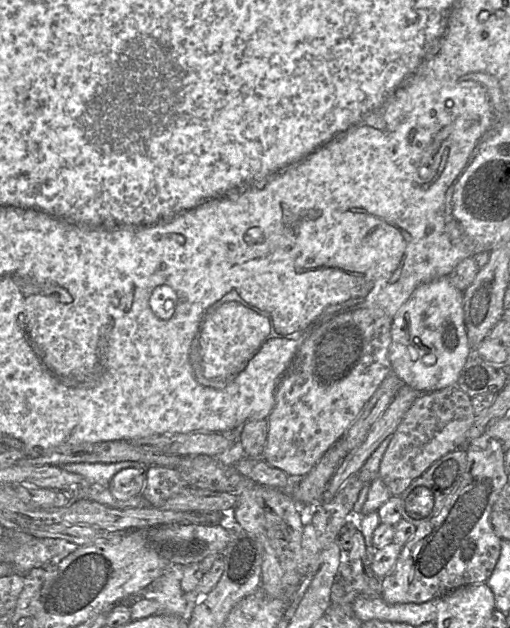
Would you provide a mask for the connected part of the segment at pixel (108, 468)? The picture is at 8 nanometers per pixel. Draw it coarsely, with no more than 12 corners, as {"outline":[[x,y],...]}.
{"outline":[[134,461],[68,463],[59,467],[88,483],[106,486],[122,469],[146,468]]}

